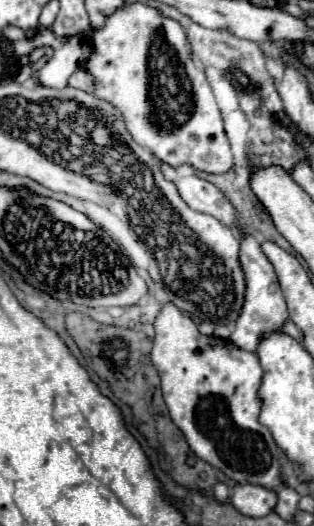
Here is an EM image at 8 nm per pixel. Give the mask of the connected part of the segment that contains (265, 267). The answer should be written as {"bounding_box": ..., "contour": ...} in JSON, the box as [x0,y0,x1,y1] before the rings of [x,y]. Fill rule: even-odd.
{"bounding_box":[230,229,288,351],"contour":[[[250,229],[240,231],[240,257],[238,257],[242,271],[246,275],[246,297],[240,311],[240,317],[236,319],[236,329],[230,333],[230,343],[236,347],[242,347],[244,351],[256,351],[258,339],[262,339],[262,331],[278,331],[282,323],[288,319],[286,301],[282,297],[282,289],[278,287],[278,279],[274,275],[272,263],[262,255],[260,241],[254,239],[254,233]]]}

